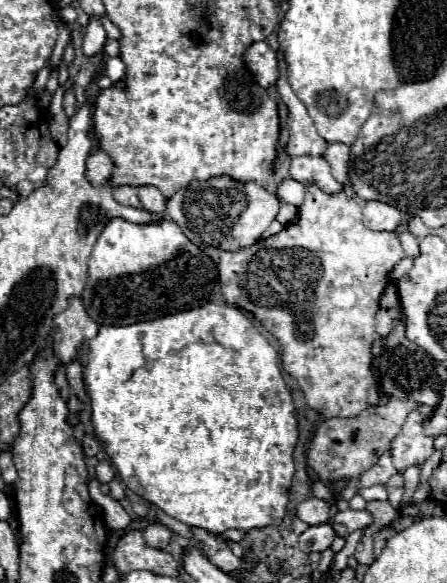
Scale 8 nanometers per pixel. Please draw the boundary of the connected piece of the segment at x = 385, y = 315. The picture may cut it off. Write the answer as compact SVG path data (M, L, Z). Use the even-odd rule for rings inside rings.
M396 308L379 309L377 312L377 334L381 338L387 338L387 334L391 332L393 322L400 320L401 317L403 317L403 314Z

